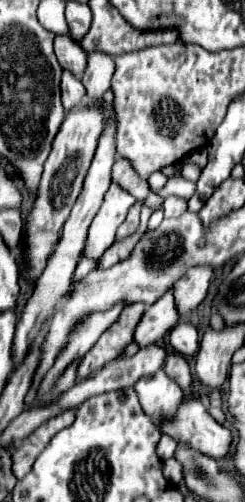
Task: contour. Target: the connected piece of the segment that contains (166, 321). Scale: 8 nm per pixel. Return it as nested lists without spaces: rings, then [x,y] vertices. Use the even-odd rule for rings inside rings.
[[[167,290],[167,294],[163,294],[163,298],[159,298],[159,302],[151,304],[145,310],[145,314],[135,330],[135,342],[139,346],[155,344],[167,332],[171,332],[177,322],[179,322],[179,312],[175,306],[173,290]]]

